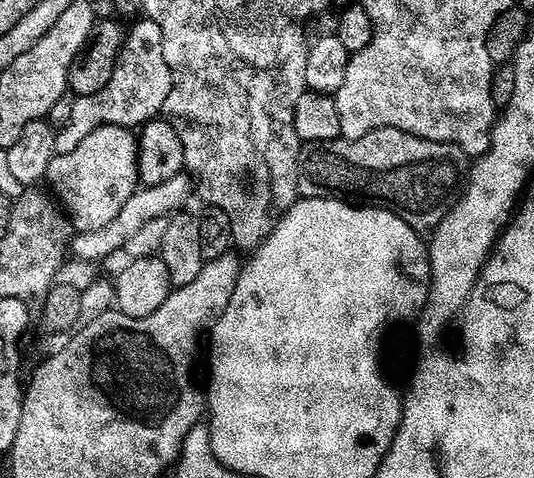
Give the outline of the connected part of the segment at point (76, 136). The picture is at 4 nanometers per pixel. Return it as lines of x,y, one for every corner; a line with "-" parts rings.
141,17
141,22
127,27
114,72
110,72
106,85
98,88
98,92
90,92
90,96
76,95
70,120
56,131
54,148
57,154
74,152
74,148
78,148
78,144
82,144
82,140
99,126
140,128
145,122
155,119
163,111
171,83
172,73
166,64
166,56
162,56
162,32
154,20

